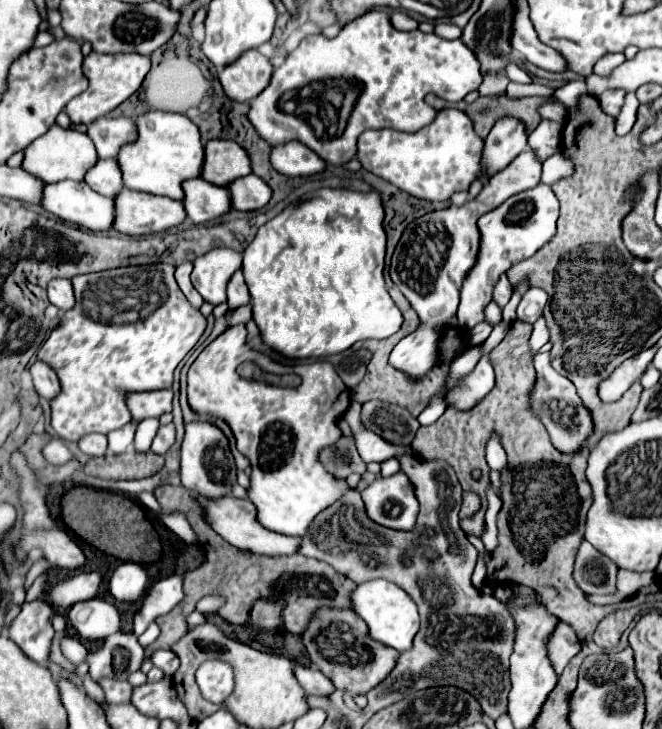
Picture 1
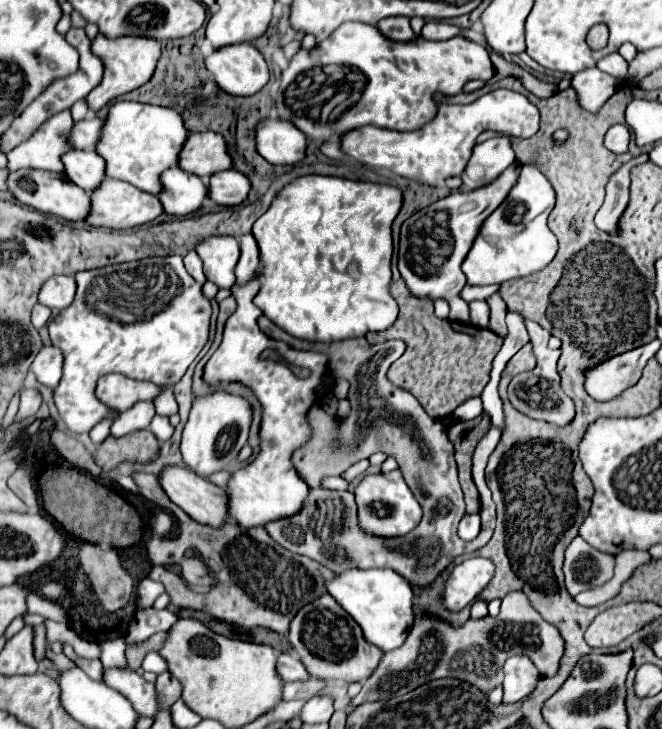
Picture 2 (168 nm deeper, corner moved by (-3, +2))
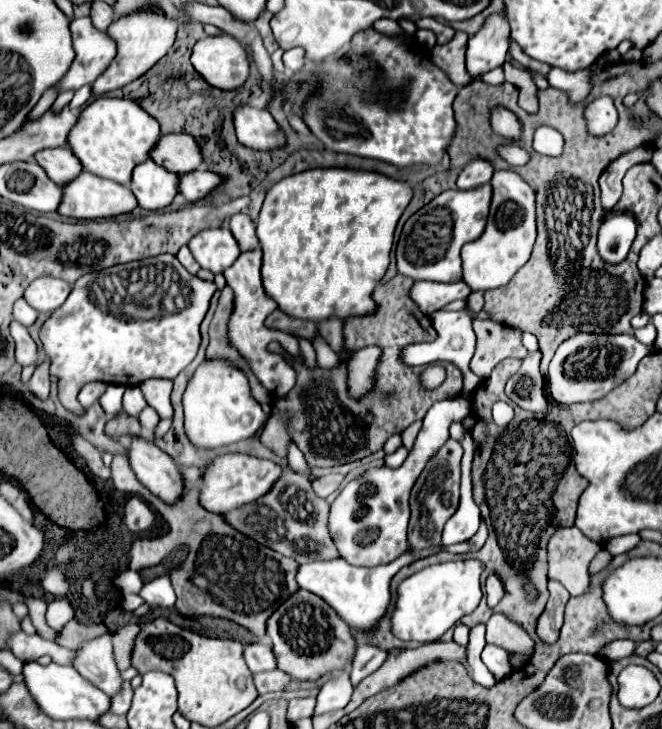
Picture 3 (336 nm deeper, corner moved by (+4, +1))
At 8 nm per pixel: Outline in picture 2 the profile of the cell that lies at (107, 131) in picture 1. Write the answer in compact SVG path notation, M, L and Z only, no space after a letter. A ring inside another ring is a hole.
M99 118L75 122L73 130L69 132L69 144L77 150L95 150L101 128L103 128L103 122Z

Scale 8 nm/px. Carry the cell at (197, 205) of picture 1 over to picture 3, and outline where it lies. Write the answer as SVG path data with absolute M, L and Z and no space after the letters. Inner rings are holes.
M144 161L144 165L134 169L130 189L142 209L160 211L172 205L174 197L180 193L178 183L178 173L168 173L168 169L156 165L154 161Z

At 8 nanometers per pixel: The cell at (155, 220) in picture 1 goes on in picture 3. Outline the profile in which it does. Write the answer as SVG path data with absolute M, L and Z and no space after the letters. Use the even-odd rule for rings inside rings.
M82 171L80 177L76 177L76 181L64 187L64 201L58 213L64 217L72 217L72 219L106 219L106 217L118 217L124 213L132 213L136 207L138 207L138 201L128 187L116 181L104 179L104 177L96 177L88 171Z

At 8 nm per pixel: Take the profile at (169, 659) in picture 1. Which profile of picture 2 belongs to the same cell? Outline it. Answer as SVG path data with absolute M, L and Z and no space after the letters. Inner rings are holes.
M151 652L151 654L147 654L145 660L143 660L143 670L145 670L145 672L161 674L161 672L167 670L167 666L163 664L163 660L161 660L161 656L159 656L157 652Z

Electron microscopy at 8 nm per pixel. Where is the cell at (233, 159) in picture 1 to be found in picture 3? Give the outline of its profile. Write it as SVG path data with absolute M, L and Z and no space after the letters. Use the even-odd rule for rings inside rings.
M162 135L152 151L152 161L168 171L184 175L202 165L202 151L192 135Z

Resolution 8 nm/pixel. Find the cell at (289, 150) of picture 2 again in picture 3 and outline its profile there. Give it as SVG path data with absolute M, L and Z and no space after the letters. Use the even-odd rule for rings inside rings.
M242 105L234 113L234 125L238 141L254 151L274 151L286 145L282 127L266 109Z

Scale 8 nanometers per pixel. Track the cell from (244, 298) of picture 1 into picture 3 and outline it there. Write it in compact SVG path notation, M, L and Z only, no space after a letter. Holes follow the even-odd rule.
M234 215L230 219L230 231L234 239L240 245L240 251L254 251L258 247L258 237L256 237L256 227L250 221L248 215Z

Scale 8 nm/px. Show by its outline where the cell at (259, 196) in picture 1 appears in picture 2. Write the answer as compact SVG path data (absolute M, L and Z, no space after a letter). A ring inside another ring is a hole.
M223 170L209 178L209 198L221 206L239 206L251 190L247 176L235 170Z

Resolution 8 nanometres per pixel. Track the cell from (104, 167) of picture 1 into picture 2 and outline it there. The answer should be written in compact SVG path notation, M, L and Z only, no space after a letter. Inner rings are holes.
M71 150L63 154L63 166L65 166L65 176L79 184L85 192L93 192L103 176L105 176L105 164L103 158L97 152L87 152L87 150Z

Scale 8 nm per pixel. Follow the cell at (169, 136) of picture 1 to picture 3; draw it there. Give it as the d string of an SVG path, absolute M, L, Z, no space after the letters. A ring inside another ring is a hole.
M100 97L80 113L78 123L68 135L68 143L86 171L112 179L120 185L130 185L134 167L150 159L150 153L160 137L160 123L136 101Z

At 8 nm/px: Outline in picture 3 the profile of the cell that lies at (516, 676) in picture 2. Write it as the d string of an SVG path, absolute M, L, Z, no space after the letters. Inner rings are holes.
M486 645L482 651L482 661L484 665L490 669L490 673L496 677L496 681L502 681L504 677L508 677L516 667L510 663L508 653L500 647L494 645Z

